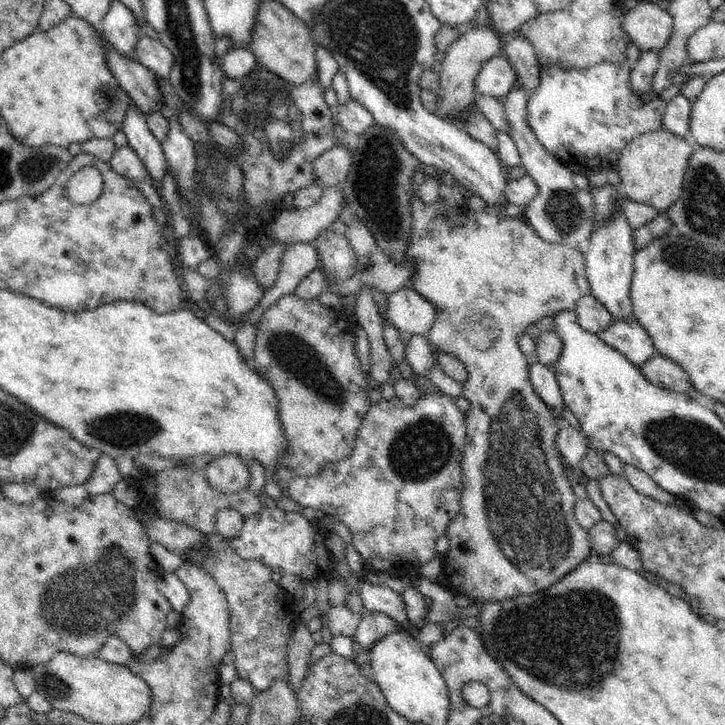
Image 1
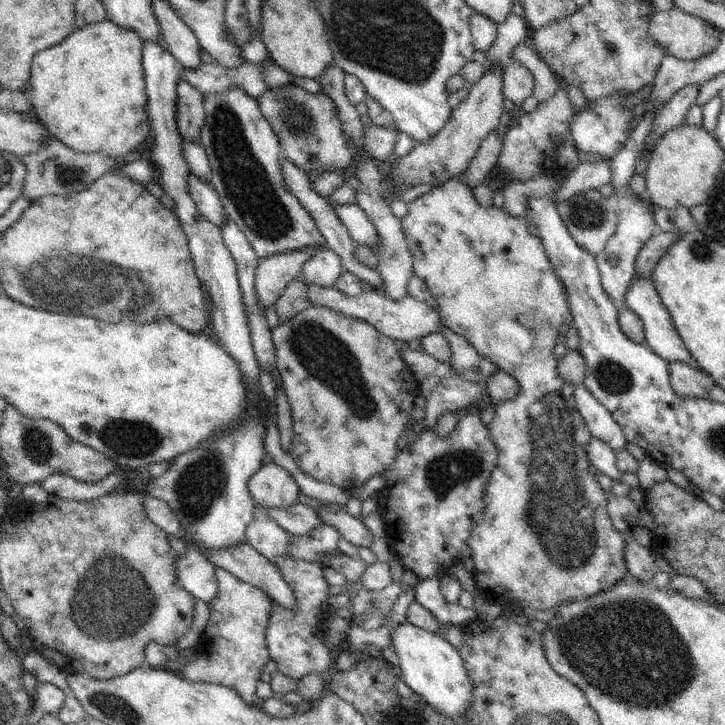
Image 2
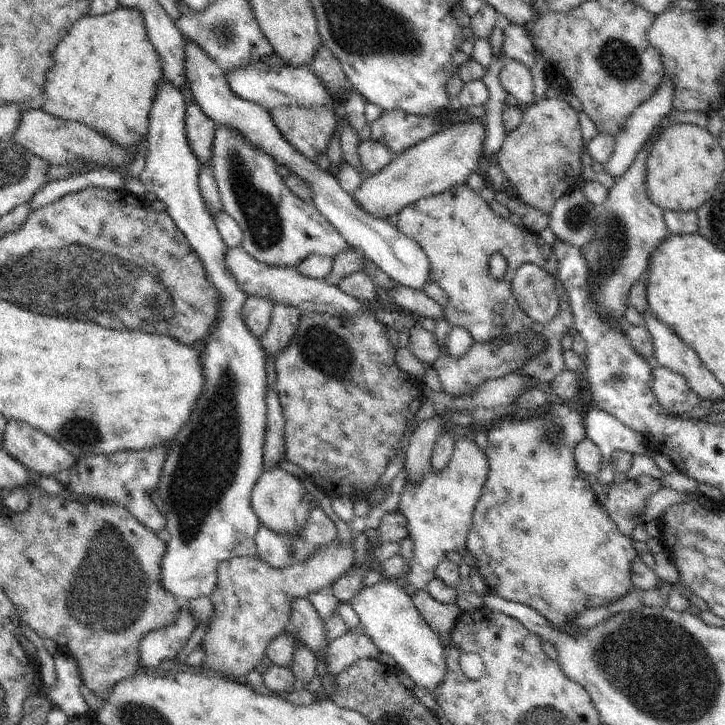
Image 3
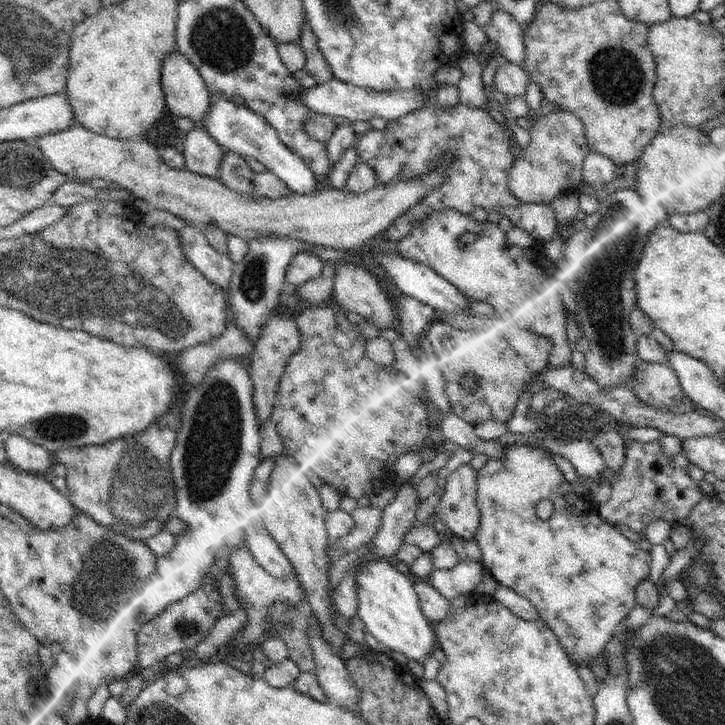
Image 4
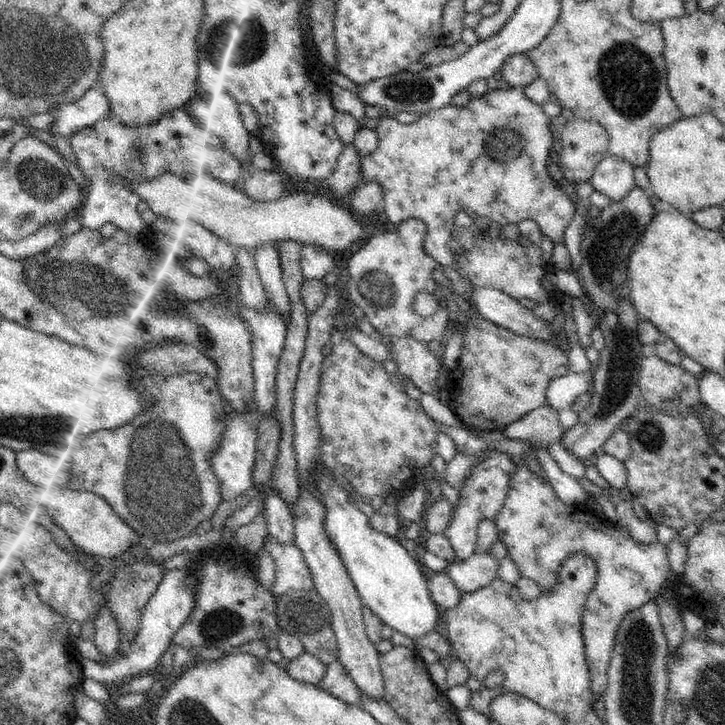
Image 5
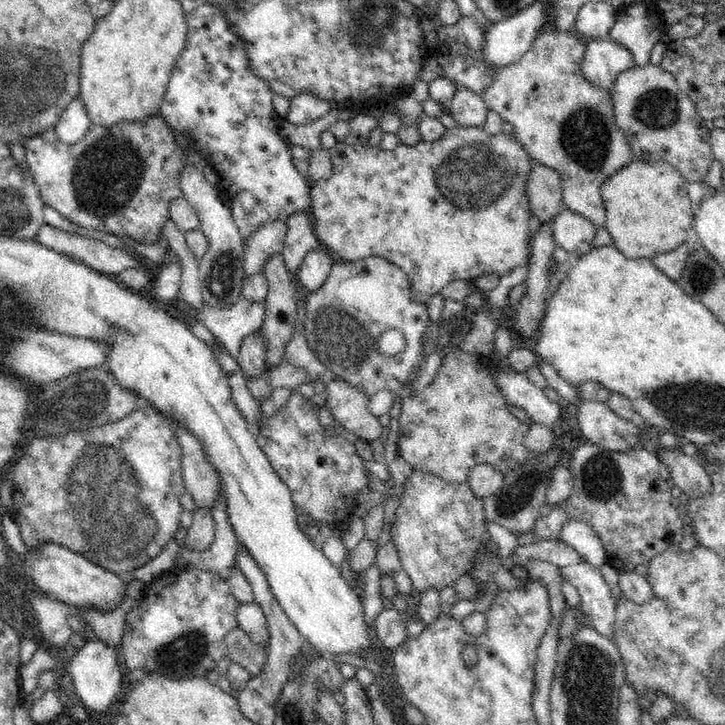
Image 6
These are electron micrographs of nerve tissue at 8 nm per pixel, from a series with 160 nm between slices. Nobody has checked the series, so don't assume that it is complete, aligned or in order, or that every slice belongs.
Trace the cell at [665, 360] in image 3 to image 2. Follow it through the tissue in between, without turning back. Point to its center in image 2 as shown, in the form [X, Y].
[661, 335]

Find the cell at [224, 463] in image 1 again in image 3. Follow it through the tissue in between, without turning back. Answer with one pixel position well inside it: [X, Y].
[280, 501]

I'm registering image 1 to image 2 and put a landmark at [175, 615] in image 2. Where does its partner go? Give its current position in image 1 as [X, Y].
[139, 608]

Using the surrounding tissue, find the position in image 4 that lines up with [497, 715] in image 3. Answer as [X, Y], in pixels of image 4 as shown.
[500, 712]

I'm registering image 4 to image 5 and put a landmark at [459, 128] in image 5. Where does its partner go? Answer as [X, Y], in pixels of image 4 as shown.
[443, 138]

